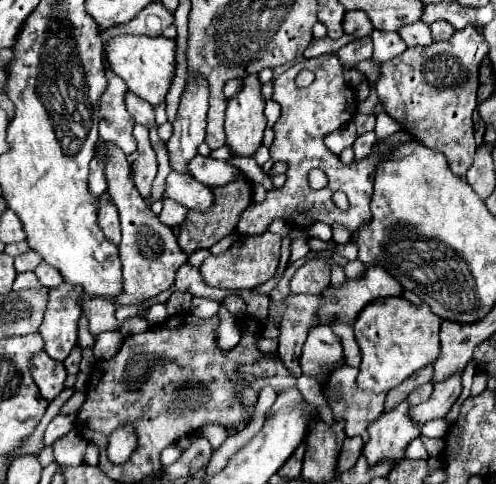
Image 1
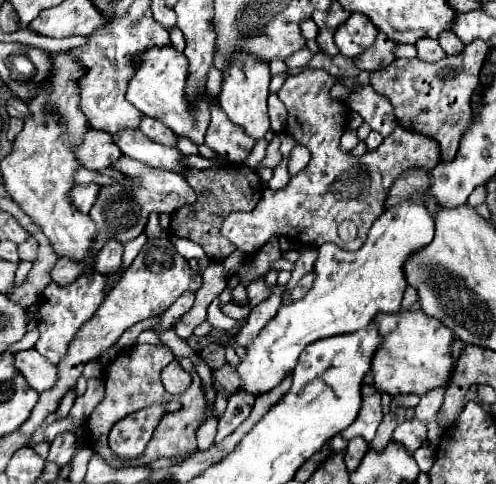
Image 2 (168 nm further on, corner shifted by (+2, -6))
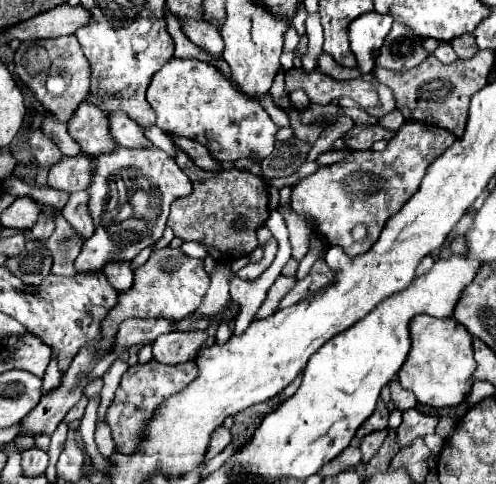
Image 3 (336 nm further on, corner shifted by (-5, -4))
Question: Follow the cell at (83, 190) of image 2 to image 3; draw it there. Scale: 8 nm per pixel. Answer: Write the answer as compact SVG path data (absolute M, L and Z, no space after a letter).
M77 191L69 195L67 205L63 207L63 217L69 221L69 225L83 237L89 239L95 231L93 227L93 219L89 215L87 209L87 201L89 201L89 193L87 191Z

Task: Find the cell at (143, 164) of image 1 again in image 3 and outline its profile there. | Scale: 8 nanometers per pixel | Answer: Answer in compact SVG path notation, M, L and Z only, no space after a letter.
M79 153L75 157L63 157L49 169L47 185L67 193L87 189L93 177L93 159Z

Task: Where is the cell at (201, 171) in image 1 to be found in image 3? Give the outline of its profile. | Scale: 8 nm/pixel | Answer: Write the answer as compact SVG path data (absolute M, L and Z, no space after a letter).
M113 113L109 115L109 127L111 127L111 135L115 137L115 141L121 147L129 147L129 149L137 149L137 147L147 147L151 145L151 141L145 137L143 129L139 129L139 125L135 121L131 121L125 113Z

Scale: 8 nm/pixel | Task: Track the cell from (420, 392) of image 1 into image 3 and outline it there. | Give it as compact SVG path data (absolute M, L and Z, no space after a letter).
M397 379L391 381L391 399L393 399L393 403L395 403L395 407L397 407L399 411L407 411L407 409L411 409L411 407L417 405L415 395L413 395L411 391L403 389Z

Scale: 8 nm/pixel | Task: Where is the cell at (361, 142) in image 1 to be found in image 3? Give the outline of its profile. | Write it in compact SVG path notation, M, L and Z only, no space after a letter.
M397 109L379 119L379 125L385 127L385 129L389 129L389 131L397 131L403 123L405 123L405 119L403 119L403 115L401 115Z

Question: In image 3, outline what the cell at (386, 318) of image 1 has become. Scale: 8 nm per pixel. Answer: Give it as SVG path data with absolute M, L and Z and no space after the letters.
M419 315L411 319L411 353L399 369L397 379L405 389L411 389L419 403L433 407L455 407L471 391L471 375L475 371L473 337L455 319L437 319Z

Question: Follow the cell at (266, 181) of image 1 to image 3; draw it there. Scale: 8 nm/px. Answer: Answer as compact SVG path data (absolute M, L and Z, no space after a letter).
M153 125L151 129L145 129L145 135L149 137L149 141L151 141L155 147L159 147L159 149L171 153L171 157L175 157L175 145L173 145L173 141L169 139L169 135L163 133L163 129L159 129L157 125Z

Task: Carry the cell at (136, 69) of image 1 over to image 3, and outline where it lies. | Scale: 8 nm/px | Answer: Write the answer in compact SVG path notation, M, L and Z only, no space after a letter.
M171 57L147 87L147 101L157 113L157 127L207 145L219 161L237 161L257 153L261 159L273 151L277 127L267 111L223 77L213 65L199 59Z

